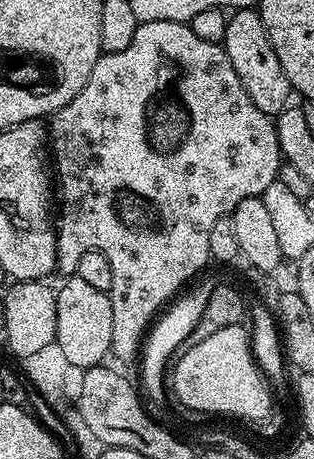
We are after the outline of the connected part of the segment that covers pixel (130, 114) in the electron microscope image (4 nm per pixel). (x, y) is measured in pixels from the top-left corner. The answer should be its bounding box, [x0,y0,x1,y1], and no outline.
[48,21,284,361]

